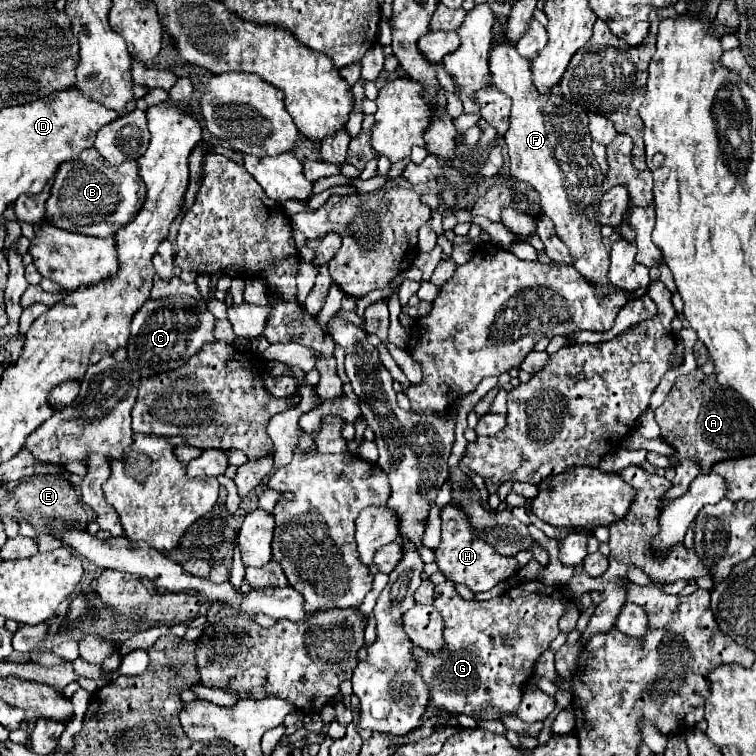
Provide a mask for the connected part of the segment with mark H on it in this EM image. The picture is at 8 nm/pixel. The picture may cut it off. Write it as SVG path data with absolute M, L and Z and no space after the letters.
M449 502L441 508L441 544L435 548L435 562L439 566L439 572L447 580L455 584L465 584L473 594L491 590L499 582L511 578L521 568L521 564L515 558L501 556L485 540L471 534L469 516L465 516L465 512L457 508L455 502Z

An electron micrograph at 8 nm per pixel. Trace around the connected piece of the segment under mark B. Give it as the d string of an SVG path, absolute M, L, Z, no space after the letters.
M87 148L75 160L63 162L59 166L55 184L51 188L51 196L47 200L45 222L53 224L57 228L69 230L69 232L77 232L77 234L113 236L117 232L117 228L123 228L125 224L129 224L129 220L133 220L133 216L141 210L143 202L145 202L145 184L139 178L137 162L125 162L121 166L111 166L111 164L105 164L105 160L101 160L101 156L95 148Z

